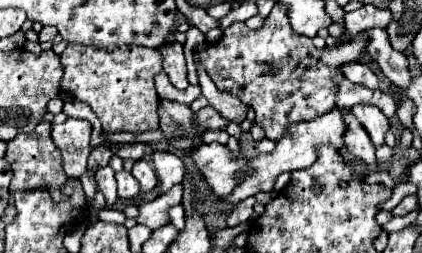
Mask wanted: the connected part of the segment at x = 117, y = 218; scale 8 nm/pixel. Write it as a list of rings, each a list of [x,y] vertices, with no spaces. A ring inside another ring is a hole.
[[[105,208],[99,211],[98,219],[105,222],[123,224],[127,217],[122,211]]]

